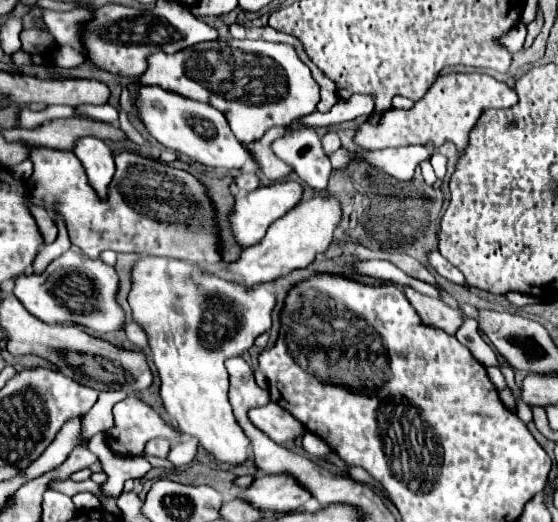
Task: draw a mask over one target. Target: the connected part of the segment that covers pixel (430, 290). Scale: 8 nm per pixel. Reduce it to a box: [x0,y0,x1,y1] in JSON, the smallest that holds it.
[408,277,440,298]

